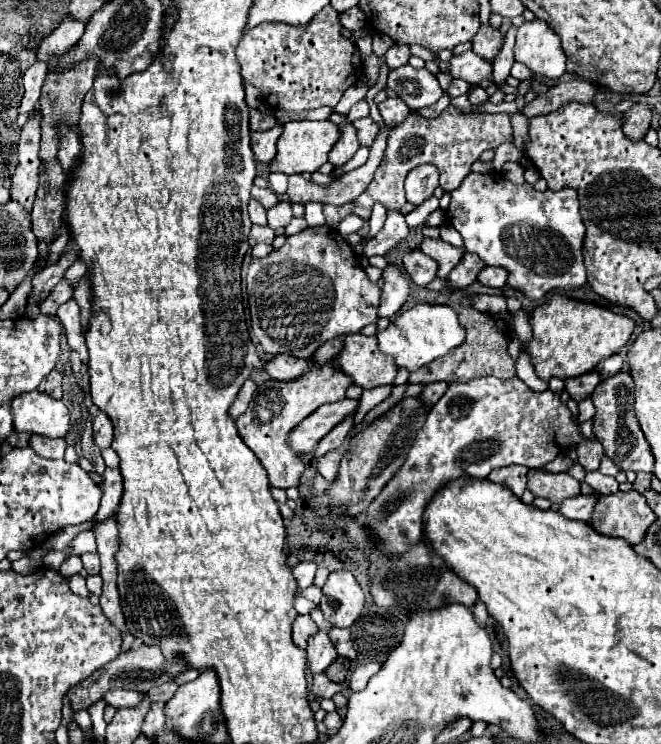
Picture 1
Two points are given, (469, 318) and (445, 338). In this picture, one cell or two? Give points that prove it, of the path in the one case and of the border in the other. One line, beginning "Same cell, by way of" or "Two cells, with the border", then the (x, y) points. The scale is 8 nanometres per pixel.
Two cells, with the border (411, 372), (420, 370), (424, 365), (443, 357), (448, 351), (464, 342), (466, 330), (460, 325), (457, 314)

